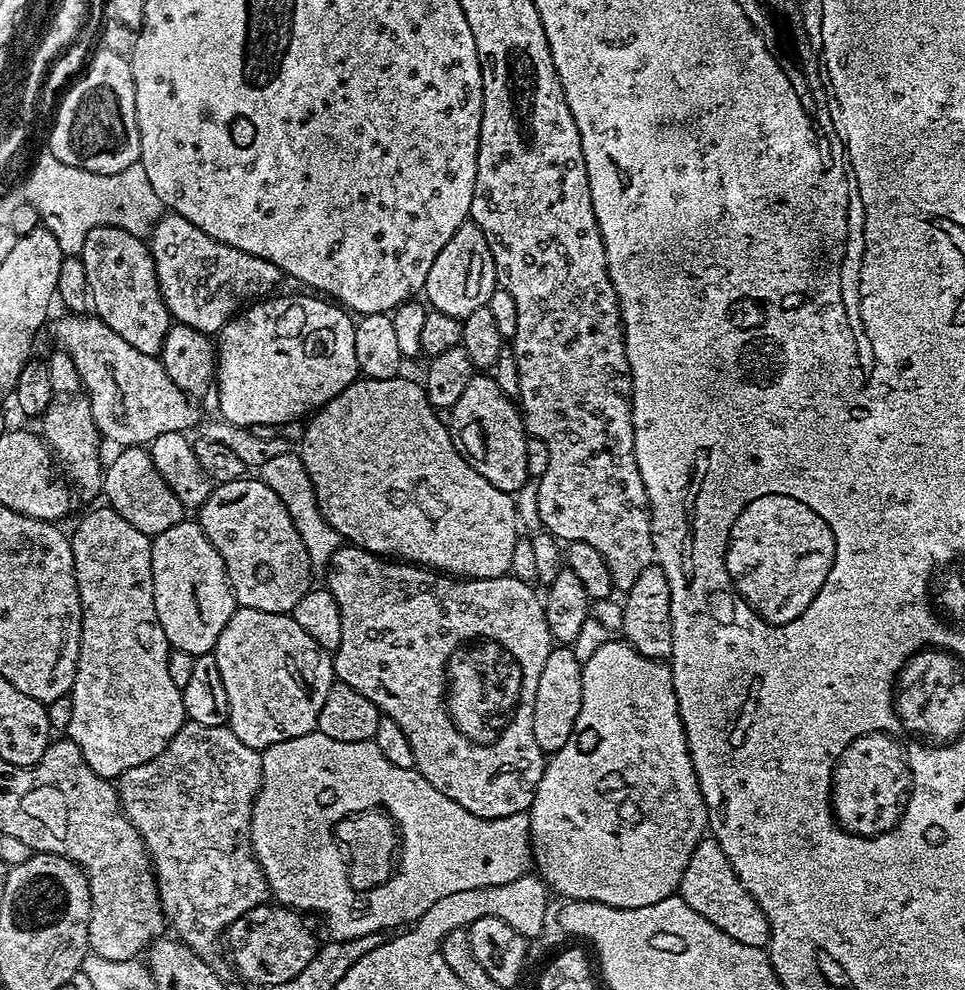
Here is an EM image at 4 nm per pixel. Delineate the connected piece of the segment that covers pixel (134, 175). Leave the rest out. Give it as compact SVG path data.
M44 154L37 158L22 196L40 215L40 224L57 238L65 257L79 257L86 234L98 226L114 226L144 238L162 215L158 194L154 194L146 170L138 162L126 166L126 170L118 170L118 174L94 174L78 166L66 166L66 162Z

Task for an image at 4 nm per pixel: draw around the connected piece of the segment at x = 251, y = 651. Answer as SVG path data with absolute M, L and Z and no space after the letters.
M237 607L236 613L230 618L230 622L226 622L222 634L218 634L214 655L218 662L218 674L222 674L222 686L226 686L226 698L228 699L227 727L231 728L235 736L242 738L242 742L246 742L246 746L263 750L274 746L278 742L286 742L290 738L302 738L306 734L316 731L322 702L326 702L326 694L330 694L334 683L334 660L325 649L318 646L318 642L314 642L314 638L310 638L310 634L306 634L306 630L302 630L302 626L298 626L298 622L292 620L291 615L282 612L263 612L253 608Z

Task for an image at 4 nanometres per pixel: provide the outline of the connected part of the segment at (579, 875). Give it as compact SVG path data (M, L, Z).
M609 638L602 646L598 646L598 650L594 650L594 654L590 654L590 658L583 661L583 666L582 710L578 714L578 722L574 722L574 730L570 738L566 738L566 746L547 757L542 782L538 782L538 790L528 812L534 868L540 871L541 878L558 895L564 896L560 898L565 901L593 900L611 908L654 906L654 902L662 902L662 898L673 895L679 889L686 862L690 862L690 854L694 854L694 846L698 846L698 842L705 839L709 831L708 807L702 798L694 762L688 753L688 739L678 710L672 669L665 661L651 660L638 654L638 650L634 650L631 644L620 638Z

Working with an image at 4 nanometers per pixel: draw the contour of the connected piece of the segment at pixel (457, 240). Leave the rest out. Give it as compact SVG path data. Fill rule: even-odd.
M466 222L458 226L458 230L454 230L450 237L450 242L446 242L442 250L438 250L438 258L434 258L430 274L426 274L422 296L430 305L431 311L450 314L454 319L463 321L474 310L487 305L497 287L496 267L490 254L490 246L486 242L486 234L478 225Z

